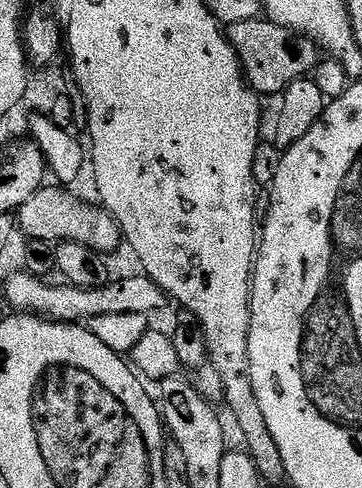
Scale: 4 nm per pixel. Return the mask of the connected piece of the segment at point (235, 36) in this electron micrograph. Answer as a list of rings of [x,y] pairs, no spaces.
[[[266,18],[234,20],[228,25],[227,35],[241,60],[241,68],[249,87],[265,98],[276,97],[296,80],[306,79],[319,63],[317,44]]]

